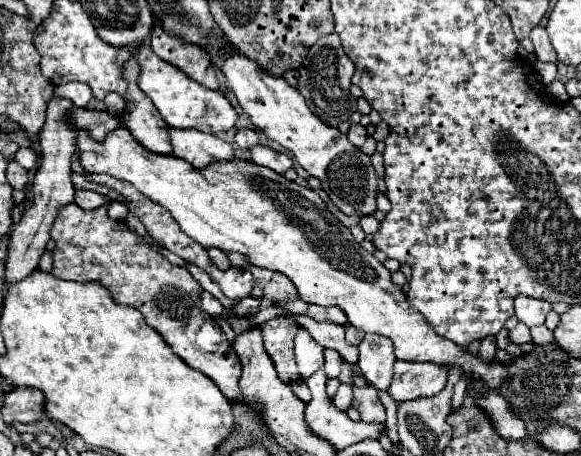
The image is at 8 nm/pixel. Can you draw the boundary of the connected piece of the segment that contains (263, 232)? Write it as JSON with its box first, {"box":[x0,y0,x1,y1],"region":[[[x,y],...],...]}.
{"box":[78,128,532,440],"region":[[[118,128],[108,134],[108,138],[100,144],[90,138],[88,132],[78,132],[78,148],[80,148],[80,164],[86,172],[92,174],[110,174],[118,180],[130,182],[136,190],[140,190],[144,196],[154,200],[156,204],[164,206],[178,222],[178,226],[196,242],[200,242],[204,248],[220,248],[224,252],[240,252],[248,258],[252,266],[274,270],[286,274],[300,298],[306,304],[316,306],[338,306],[344,310],[348,324],[366,332],[366,334],[380,334],[392,340],[394,354],[398,360],[404,362],[434,362],[440,366],[458,366],[462,368],[462,376],[468,376],[468,394],[474,394],[476,406],[482,408],[482,412],[488,414],[494,430],[504,440],[526,440],[532,438],[524,426],[524,422],[518,418],[518,414],[512,408],[512,402],[500,394],[500,388],[504,382],[510,382],[510,372],[500,362],[484,362],[480,354],[472,354],[462,346],[456,346],[452,340],[446,340],[444,336],[438,336],[430,322],[418,312],[412,310],[408,304],[404,292],[400,286],[396,286],[390,278],[390,272],[386,266],[376,260],[372,254],[368,254],[350,234],[350,230],[340,224],[332,212],[328,212],[322,198],[296,182],[288,182],[284,176],[274,174],[268,168],[256,166],[248,160],[232,160],[232,162],[214,162],[206,170],[198,170],[192,164],[188,164],[182,158],[176,156],[160,156],[150,150],[144,150],[134,136],[130,136],[128,130]]]}

